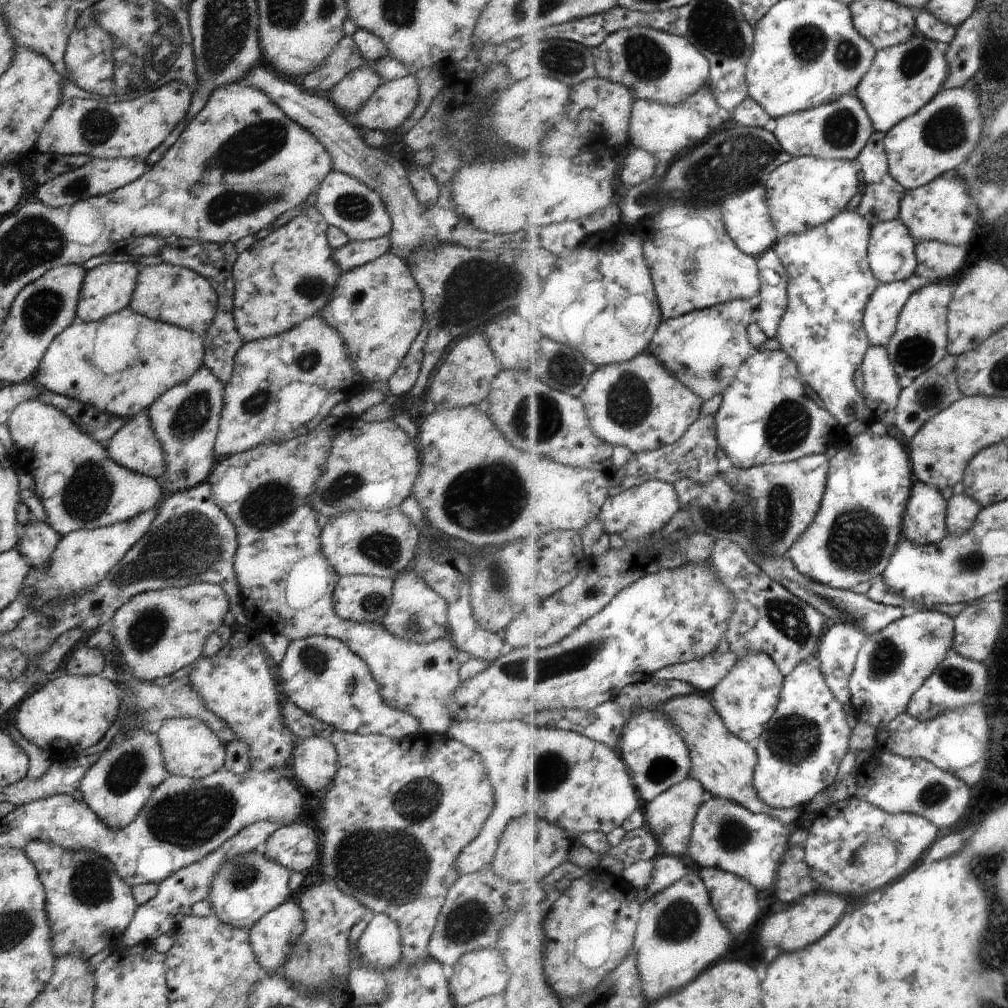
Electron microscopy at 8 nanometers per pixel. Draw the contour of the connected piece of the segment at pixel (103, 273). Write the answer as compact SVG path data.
M110 263L96 266L86 272L80 298L76 308L77 320L83 322L98 322L106 316L120 312L129 307L132 300L140 269L134 263Z

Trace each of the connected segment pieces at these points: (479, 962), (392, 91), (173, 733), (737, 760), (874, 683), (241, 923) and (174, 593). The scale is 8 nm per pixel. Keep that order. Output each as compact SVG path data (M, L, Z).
M480 949L466 953L448 971L452 1001L462 1007L486 997L503 995L507 990L510 978L511 971L496 949Z
M414 75L386 82L354 116L354 122L372 131L393 131L411 116L419 98L419 85Z
M198 718L165 719L157 736L169 774L200 780L224 767L227 745L220 742L219 737L212 732L210 724Z
M699 692L678 696L664 705L660 704L659 710L663 710L665 716L675 723L679 734L689 746L693 758L691 777L701 781L710 796L732 800L754 813L768 813L784 821L786 826L798 823L804 808L774 809L759 796L755 786L759 766L757 750L729 730L709 694Z
M932 608L906 616L868 638L858 658L851 688L859 719L880 731L888 729L909 711L917 693L949 658L956 637L956 620Z
M262 849L240 854L220 868L210 884L208 901L213 906L214 916L230 926L250 930L265 914L289 900L288 887L291 871L268 860Z
M195 583L182 588L165 587L162 590L148 590L132 596L112 618L109 634L115 639L121 663L140 680L156 680L171 676L186 666L192 665L202 656L206 638L223 624L229 612L228 596L219 585Z

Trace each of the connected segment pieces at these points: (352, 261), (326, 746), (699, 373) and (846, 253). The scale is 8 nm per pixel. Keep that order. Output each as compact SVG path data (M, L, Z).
M380 236L375 240L349 241L342 248L334 250L334 262L342 268L342 273L355 270L390 250L390 236Z
M308 735L292 750L292 772L304 789L318 792L335 778L337 759L336 748L328 738Z
M737 299L679 318L666 319L653 339L650 350L685 386L704 401L713 400L731 388L745 363L752 357L750 324L758 317L755 301Z
M858 208L852 212L845 211L842 215L839 215L834 221L831 221L828 225L822 227L817 227L811 229L806 233L799 233L798 235L788 236L786 239L779 241L774 248L779 256L782 258L784 265L787 266L789 271L789 276L791 277L789 285L789 310L784 316L780 331L779 331L779 342L782 345L782 350L793 357L793 360L797 362L799 369L801 370L801 375L806 381L821 397L822 401L826 404L826 408L838 421L841 422L843 426L850 424L851 422L856 422L862 418L869 418L869 411L867 405L867 399L863 395L857 386L857 373L860 367L863 367L865 363L866 356L871 348L871 341L866 333L865 328L865 315L866 310L869 307L870 300L873 300L874 294L878 291L878 288L883 284L873 272L871 268L871 263L869 260L870 256L870 244L873 238L873 229L866 218L861 216Z

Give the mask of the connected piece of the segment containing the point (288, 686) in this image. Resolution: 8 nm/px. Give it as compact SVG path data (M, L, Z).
M313 635L290 641L284 659L277 667L280 670L280 676L277 677L280 693L323 724L334 726L342 732L381 735L389 738L406 738L420 731L419 721L414 716L392 708L380 697L378 684L374 681L369 667L340 640Z

